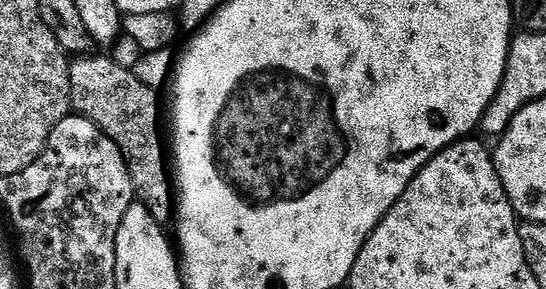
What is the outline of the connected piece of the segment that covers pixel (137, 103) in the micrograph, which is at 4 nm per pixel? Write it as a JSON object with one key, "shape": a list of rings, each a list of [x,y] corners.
{"shape":[[[95,55],[78,57],[68,65],[72,111],[92,121],[118,147],[123,161],[127,164],[134,195],[147,205],[152,218],[166,222],[170,216],[171,219],[173,216],[173,186],[169,181],[168,165],[167,168],[163,165],[165,146],[164,143],[162,146],[159,140],[159,102],[156,96],[158,93],[136,78],[132,70],[115,64],[109,56],[101,58]]]}

